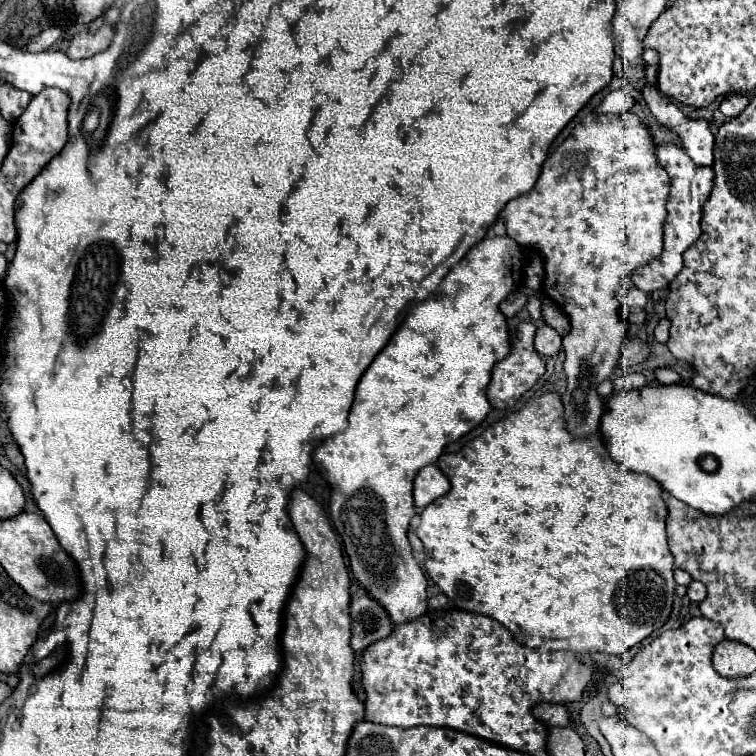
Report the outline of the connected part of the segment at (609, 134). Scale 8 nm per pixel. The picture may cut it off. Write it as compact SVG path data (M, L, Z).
M588 113L574 127L572 135L544 161L534 189L518 199L512 199L500 211L506 235L522 247L536 249L544 257L546 277L542 291L570 317L572 329L562 339L562 349L566 353L564 371L568 379L568 387L562 393L562 405L566 429L576 439L588 439L598 433L604 407L598 399L596 387L612 375L624 343L624 309L616 299L616 291L620 285L630 281L628 275L636 267L660 257L668 191L668 175L656 161L656 143L634 113L598 117Z

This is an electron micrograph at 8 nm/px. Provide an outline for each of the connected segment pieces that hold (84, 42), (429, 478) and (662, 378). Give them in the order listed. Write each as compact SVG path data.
M104 23L96 33L90 33L90 31L76 33L70 39L70 45L66 49L66 55L70 59L92 57L94 53L104 51L112 43L112 37L114 37L114 27L110 27L108 23Z
M428 465L420 469L414 481L414 501L418 509L424 509L436 497L442 497L444 493L448 493L448 489L450 489L448 477L438 469L438 465Z
M662 367L662 369L656 369L654 375L656 375L658 383L666 383L666 385L672 385L672 383L678 383L678 381L680 381L680 377L678 377L676 371L664 369L664 367Z

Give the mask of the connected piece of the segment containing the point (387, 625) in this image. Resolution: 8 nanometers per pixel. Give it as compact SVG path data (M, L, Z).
M362 595L360 599L352 601L350 617L352 617L350 645L356 655L360 655L368 645L388 637L394 627L386 611L380 609L380 605L368 595Z

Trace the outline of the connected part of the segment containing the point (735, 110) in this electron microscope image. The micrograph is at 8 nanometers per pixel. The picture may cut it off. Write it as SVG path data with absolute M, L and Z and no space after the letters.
M730 95L722 101L720 105L720 111L726 115L726 117L736 117L744 107L748 105L748 97L744 95Z

